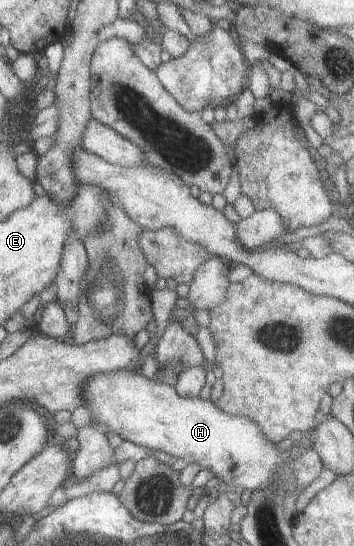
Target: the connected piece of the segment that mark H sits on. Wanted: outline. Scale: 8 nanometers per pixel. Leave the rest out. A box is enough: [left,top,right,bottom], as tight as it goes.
[81,369,324,497]

